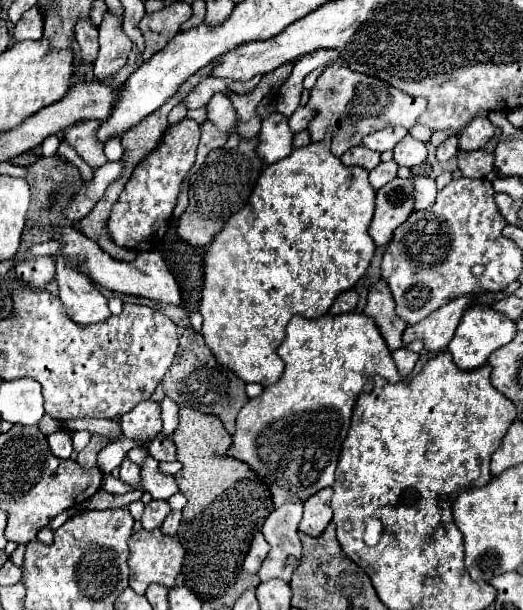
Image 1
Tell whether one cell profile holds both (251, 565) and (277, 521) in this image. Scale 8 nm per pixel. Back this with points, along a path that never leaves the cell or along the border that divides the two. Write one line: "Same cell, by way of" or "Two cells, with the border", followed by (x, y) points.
Two cells, with the border (257, 574), (270, 551), (269, 543), (267, 543), (265, 536), (260, 532)

